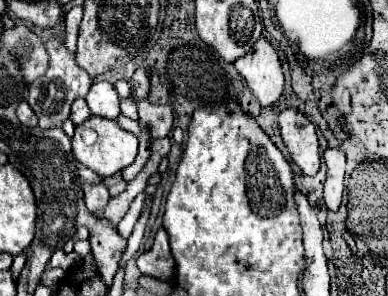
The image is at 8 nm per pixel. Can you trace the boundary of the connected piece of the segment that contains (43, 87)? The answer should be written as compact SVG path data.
M54 36L46 42L46 50L50 54L50 68L48 72L40 78L34 80L28 86L28 104L30 108L36 112L38 116L38 126L42 130L48 128L62 128L62 124L68 120L70 116L70 106L76 98L86 96L88 88L92 86L92 78L88 76L88 72L84 72L78 64L72 52L66 50L66 46L62 42L58 42Z

